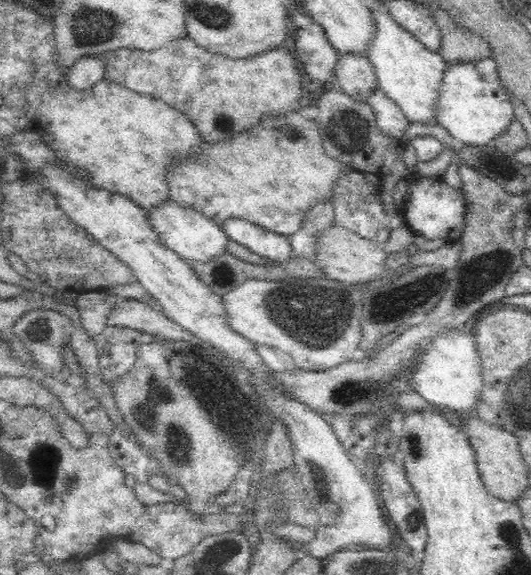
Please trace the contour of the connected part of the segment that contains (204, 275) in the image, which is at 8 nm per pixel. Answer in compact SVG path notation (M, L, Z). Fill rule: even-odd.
M225 254L221 258L215 258L211 262L189 262L189 266L195 270L197 278L207 284L213 292L217 292L217 296L235 290L237 286L241 286L247 278L259 278L259 280L285 280L285 278L329 278L327 274L323 274L319 270L319 266L313 260L305 260L305 258L291 258L287 262L279 262L279 266L257 266L257 264L249 264L243 262L239 258L233 258L231 254Z

